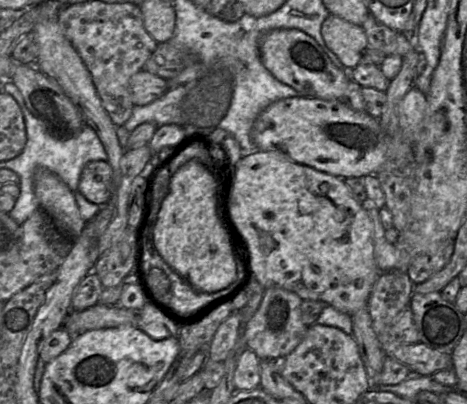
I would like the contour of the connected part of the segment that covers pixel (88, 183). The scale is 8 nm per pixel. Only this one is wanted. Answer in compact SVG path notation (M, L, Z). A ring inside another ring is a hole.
M108 161L88 162L81 172L78 189L88 201L105 205L114 192L114 172Z

